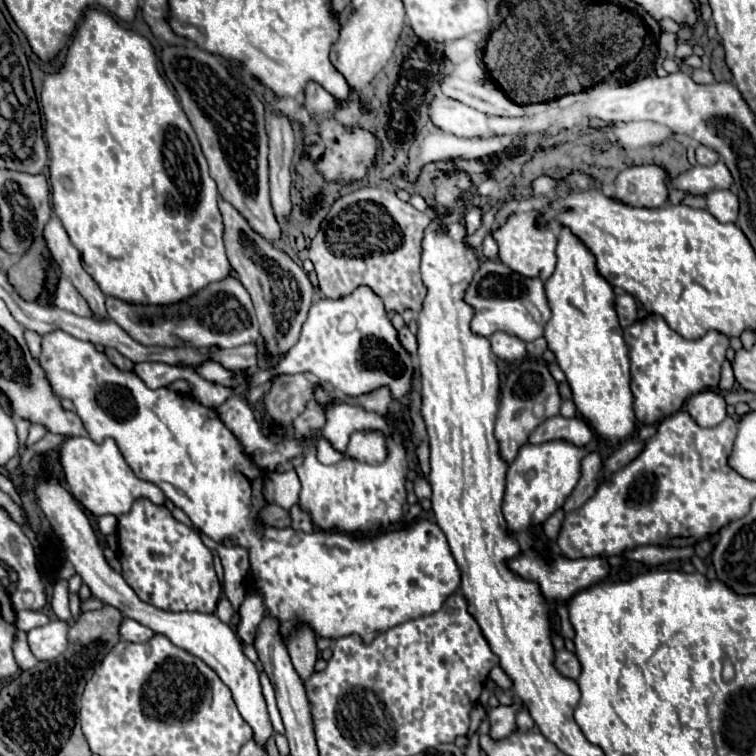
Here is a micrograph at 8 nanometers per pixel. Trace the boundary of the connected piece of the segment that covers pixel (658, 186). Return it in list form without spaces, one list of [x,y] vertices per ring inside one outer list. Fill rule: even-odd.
[[[631,166],[617,176],[613,198],[635,208],[659,208],[667,200],[667,174],[659,166]]]

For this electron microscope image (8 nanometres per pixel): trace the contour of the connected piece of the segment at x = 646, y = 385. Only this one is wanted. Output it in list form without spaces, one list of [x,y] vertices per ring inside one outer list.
[[[651,314],[625,328],[625,342],[631,358],[631,390],[635,396],[635,416],[639,424],[657,424],[669,414],[681,410],[685,400],[705,390],[717,390],[721,366],[729,348],[729,338],[707,332],[699,340],[685,340],[671,330],[667,322]]]

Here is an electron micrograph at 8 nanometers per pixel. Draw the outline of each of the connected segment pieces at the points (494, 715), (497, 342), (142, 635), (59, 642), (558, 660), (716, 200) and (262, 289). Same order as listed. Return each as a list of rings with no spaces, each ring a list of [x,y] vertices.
[[[519,702],[513,706],[497,706],[489,712],[489,736],[493,740],[503,740],[515,732],[515,712],[523,708]]]
[[[495,332],[493,336],[489,336],[489,342],[493,348],[493,354],[505,362],[519,362],[527,354],[525,342],[521,342],[519,338],[507,332]]]
[[[123,618],[123,624],[121,624],[121,636],[129,642],[147,642],[155,636],[155,632],[143,624],[139,624],[137,620],[131,620],[131,618]]]
[[[53,620],[27,632],[29,648],[37,660],[55,660],[67,648],[67,624]]]
[[[569,650],[557,652],[557,656],[555,656],[555,666],[557,666],[557,670],[559,670],[563,676],[573,678],[573,680],[579,678],[579,674],[581,674],[581,664],[579,664],[577,656],[575,656],[573,652],[569,652]]]
[[[715,190],[707,194],[707,210],[719,222],[735,222],[739,212],[739,200],[731,190]]]
[[[219,198],[219,212],[223,218],[223,242],[231,270],[249,292],[255,314],[259,320],[259,332],[265,340],[265,356],[283,358],[287,350],[299,340],[301,326],[313,302],[313,286],[301,266],[297,266],[289,254],[273,246],[259,232],[255,232],[239,210],[227,200]]]

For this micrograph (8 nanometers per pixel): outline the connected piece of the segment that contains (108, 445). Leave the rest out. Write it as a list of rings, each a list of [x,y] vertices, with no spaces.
[[[67,438],[61,444],[61,460],[71,494],[95,516],[103,514],[121,516],[129,512],[133,500],[139,498],[147,498],[157,506],[165,502],[165,494],[155,484],[139,480],[133,474],[133,470],[127,466],[125,458],[121,456],[115,440],[111,438],[107,438],[103,444],[95,444],[91,438]]]

